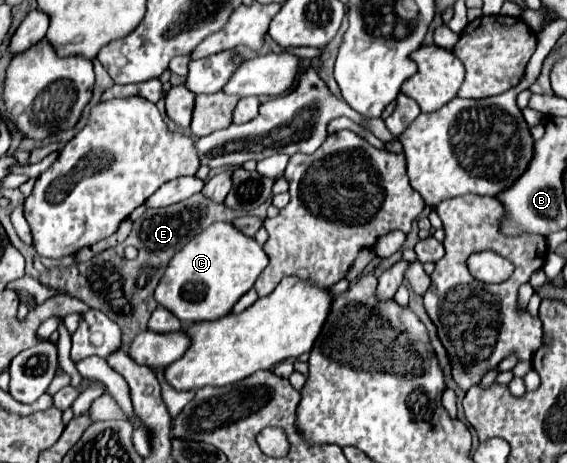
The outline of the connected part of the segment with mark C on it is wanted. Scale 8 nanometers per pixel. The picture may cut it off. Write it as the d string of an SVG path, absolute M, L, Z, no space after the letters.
M213 223L171 259L155 291L155 299L183 325L213 321L229 315L233 305L255 285L267 263L263 247L253 237L247 237L231 223Z

